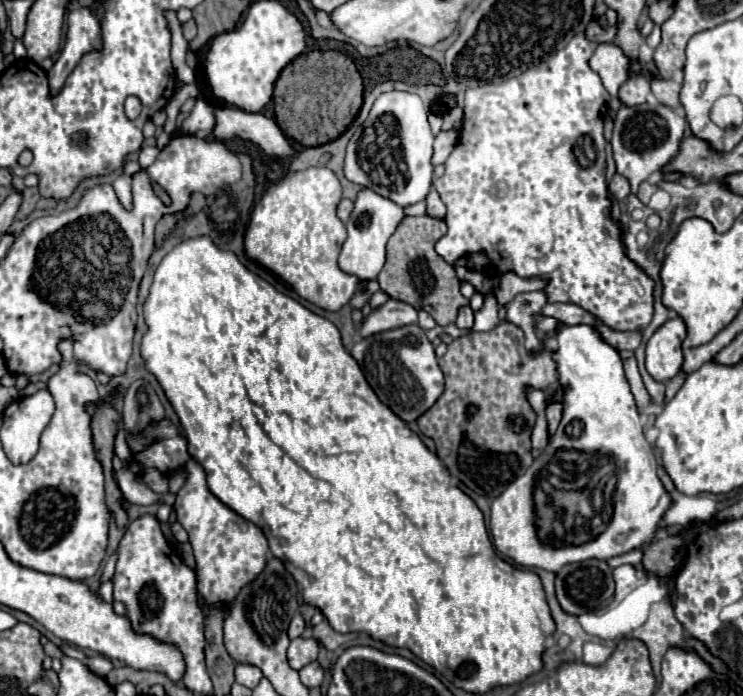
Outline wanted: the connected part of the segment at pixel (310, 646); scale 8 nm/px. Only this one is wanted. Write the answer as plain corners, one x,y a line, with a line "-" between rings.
294,638
288,648
290,666
294,670
300,670
302,666
314,662
318,658
318,652
320,652
320,646
314,638

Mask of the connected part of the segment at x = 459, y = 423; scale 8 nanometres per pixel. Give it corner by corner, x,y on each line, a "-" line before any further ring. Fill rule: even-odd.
502,322
490,332
470,330
460,338
452,340
448,344
448,352
438,360
438,364
446,380
444,392
438,398
438,402
434,402
434,406
426,410
422,418
418,418
418,426
426,436
434,440
436,454
452,476
456,476
476,494
494,500
498,498
498,494
502,494
502,490
506,490
510,482
514,482
514,478
522,476
530,468
532,462
530,432
536,414
524,396
524,388
534,386
546,390
550,384
558,382
558,370
554,370
554,358
550,358
550,354
546,352
528,354
524,350
524,332
510,322

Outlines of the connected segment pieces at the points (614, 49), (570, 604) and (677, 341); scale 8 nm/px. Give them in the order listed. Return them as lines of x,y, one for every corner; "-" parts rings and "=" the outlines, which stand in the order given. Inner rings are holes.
602,42
594,50
588,64
594,72
600,74
610,96
618,98
618,90
628,78
628,58
624,56
624,52
612,42
=
586,560
578,564
568,564
556,574
556,596
566,614
578,616
604,610
614,596
612,568
604,560
=
682,318
664,322
646,344
646,370
656,380
670,380
682,366
682,340
686,338
686,324

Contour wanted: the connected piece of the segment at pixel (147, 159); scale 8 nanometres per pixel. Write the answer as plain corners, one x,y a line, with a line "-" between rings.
144,146
139,153
138,162
141,167
145,168
153,164
156,160
158,150
155,146
147,146
144,150

